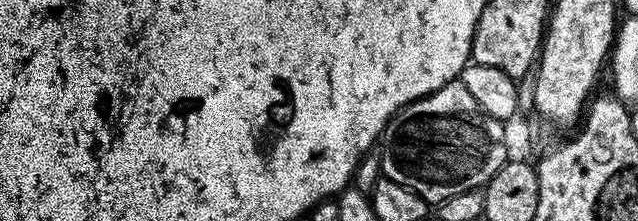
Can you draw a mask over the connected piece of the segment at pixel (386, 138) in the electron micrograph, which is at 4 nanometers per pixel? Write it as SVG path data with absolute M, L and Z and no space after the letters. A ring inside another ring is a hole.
M459 79L451 81L438 87L438 91L402 107L389 119L378 142L381 174L394 183L402 183L402 187L410 187L410 191L422 195L422 199L429 203L439 203L471 189L480 189L509 160L504 129L501 122L487 117L478 103L474 103L474 95L466 91Z

